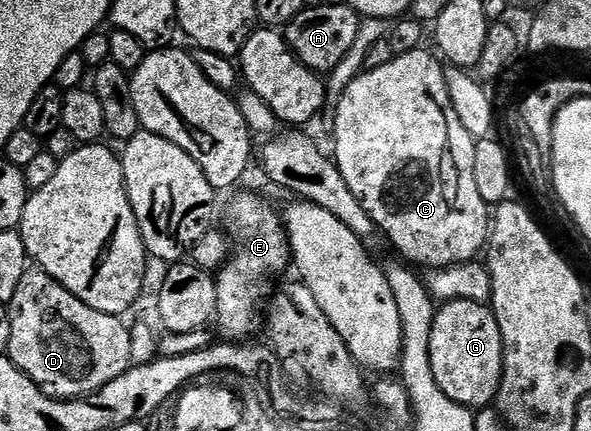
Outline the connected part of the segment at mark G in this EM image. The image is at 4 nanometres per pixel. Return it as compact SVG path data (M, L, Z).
M446 300L433 317L433 329L429 333L429 361L433 365L433 377L437 377L437 385L441 385L441 393L445 393L445 397L472 409L490 408L499 398L499 386L503 380L503 342L495 312L487 303Z

